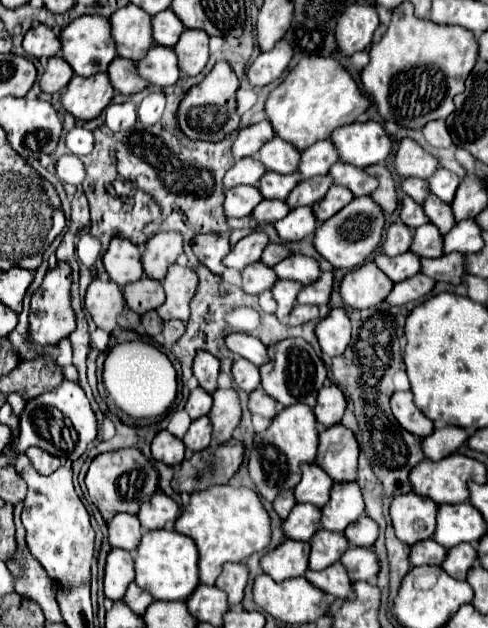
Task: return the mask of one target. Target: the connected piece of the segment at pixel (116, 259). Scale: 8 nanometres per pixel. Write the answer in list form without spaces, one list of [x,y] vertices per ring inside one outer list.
[[[113,238],[109,250],[103,256],[105,272],[113,282],[119,286],[131,284],[143,276],[141,268],[141,254],[135,244],[125,238]]]

